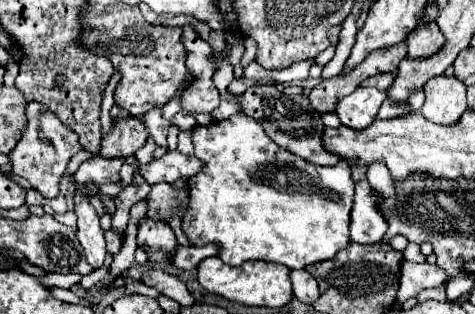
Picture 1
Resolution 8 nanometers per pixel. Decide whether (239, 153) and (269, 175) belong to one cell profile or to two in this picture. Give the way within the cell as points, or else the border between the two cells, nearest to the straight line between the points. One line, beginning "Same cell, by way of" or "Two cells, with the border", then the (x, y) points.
Same cell, by way of (252, 172)

